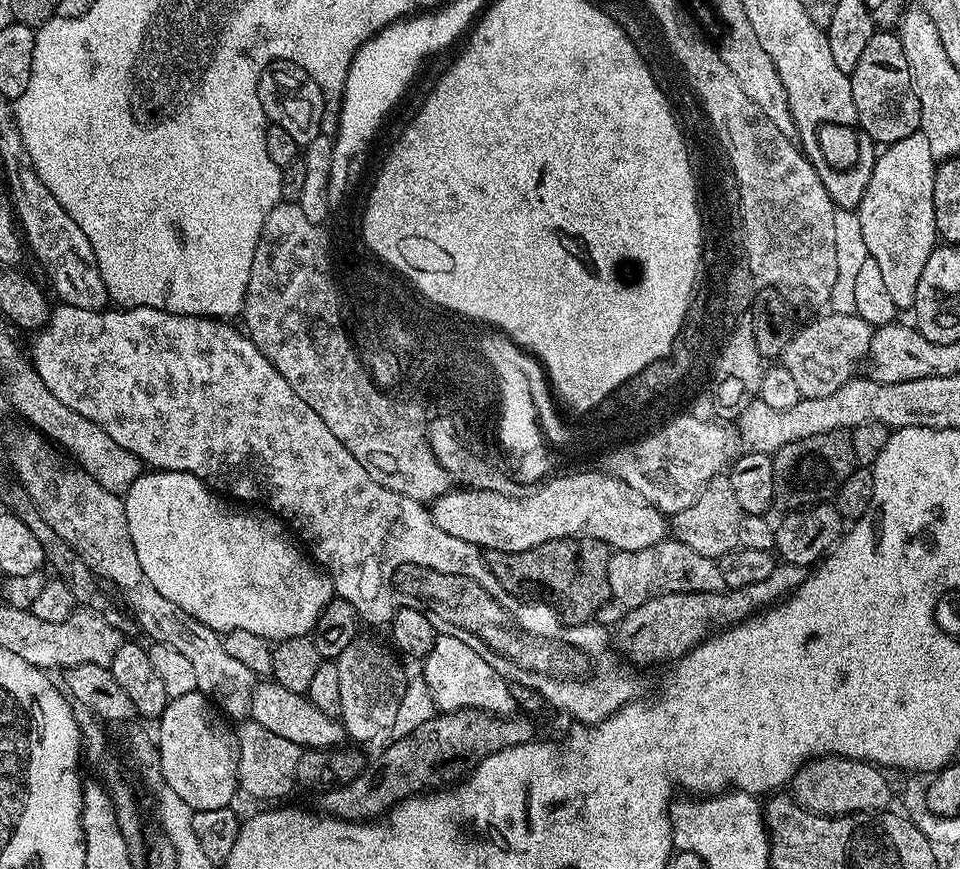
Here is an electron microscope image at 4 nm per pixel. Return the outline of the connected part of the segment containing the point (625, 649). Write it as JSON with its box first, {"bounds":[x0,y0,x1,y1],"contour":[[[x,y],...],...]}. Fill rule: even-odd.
{"bounds":[614,562,805,665],"contour":[[[780,562],[774,574],[767,576],[766,582],[754,582],[754,586],[723,592],[664,592],[660,596],[651,596],[646,602],[623,613],[625,616],[621,618],[616,632],[614,628],[615,647],[621,657],[627,658],[633,665],[650,664],[654,660],[671,661],[695,648],[701,640],[707,640],[710,634],[741,624],[791,596],[804,581],[805,575],[805,569],[797,564]]]}

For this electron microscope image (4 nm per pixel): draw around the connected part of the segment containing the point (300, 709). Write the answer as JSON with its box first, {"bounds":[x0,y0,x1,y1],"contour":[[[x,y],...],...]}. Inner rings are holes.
{"bounds":[250,682,346,750],"contour":[[[275,682],[257,683],[250,702],[250,720],[258,726],[266,726],[266,730],[278,734],[278,738],[287,738],[299,744],[304,750],[334,748],[343,745],[346,740],[344,725],[337,717],[322,714],[322,710],[318,710],[318,706],[314,706],[305,693],[286,690],[286,686]]]}

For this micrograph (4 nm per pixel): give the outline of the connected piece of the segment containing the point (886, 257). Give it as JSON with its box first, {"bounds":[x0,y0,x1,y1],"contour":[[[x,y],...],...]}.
{"bounds":[858,131,938,310],"contour":[[[920,131],[887,145],[877,155],[870,182],[858,205],[862,242],[878,267],[890,299],[898,310],[915,309],[918,278],[938,237],[934,222],[934,174],[937,161],[930,154],[930,141]]]}

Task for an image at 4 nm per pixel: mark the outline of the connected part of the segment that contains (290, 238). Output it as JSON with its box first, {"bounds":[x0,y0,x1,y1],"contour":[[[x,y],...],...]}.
{"bounds":[243,202,454,502],"contour":[[[281,202],[270,210],[254,250],[254,262],[250,266],[250,282],[246,286],[243,327],[247,335],[266,354],[266,358],[290,382],[294,394],[330,426],[330,434],[362,462],[362,466],[386,490],[394,490],[406,498],[421,502],[431,502],[453,491],[454,481],[434,458],[434,451],[425,447],[420,412],[404,403],[395,403],[392,398],[378,394],[375,384],[366,378],[354,358],[354,352],[348,351],[344,333],[340,331],[340,321],[336,317],[336,304],[333,300],[332,284],[329,283],[328,264],[325,263],[325,244],[321,234],[304,219],[299,203]]]}

